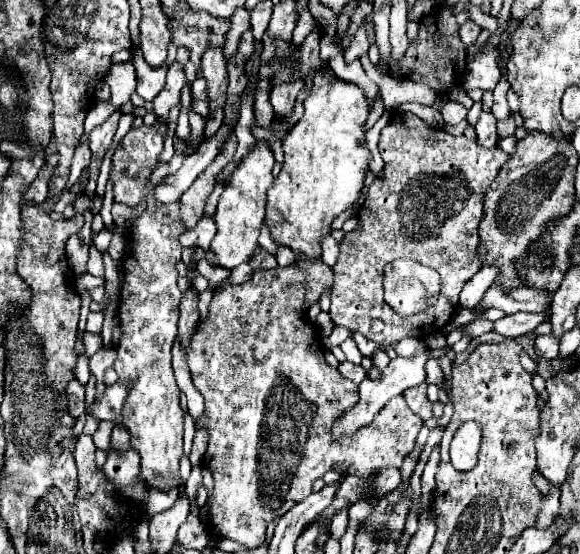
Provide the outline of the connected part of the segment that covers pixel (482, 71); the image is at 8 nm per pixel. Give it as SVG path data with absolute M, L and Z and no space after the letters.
M498 50L482 52L482 56L468 66L468 74L464 78L464 88L480 88L480 90L494 90L500 80L498 70Z

